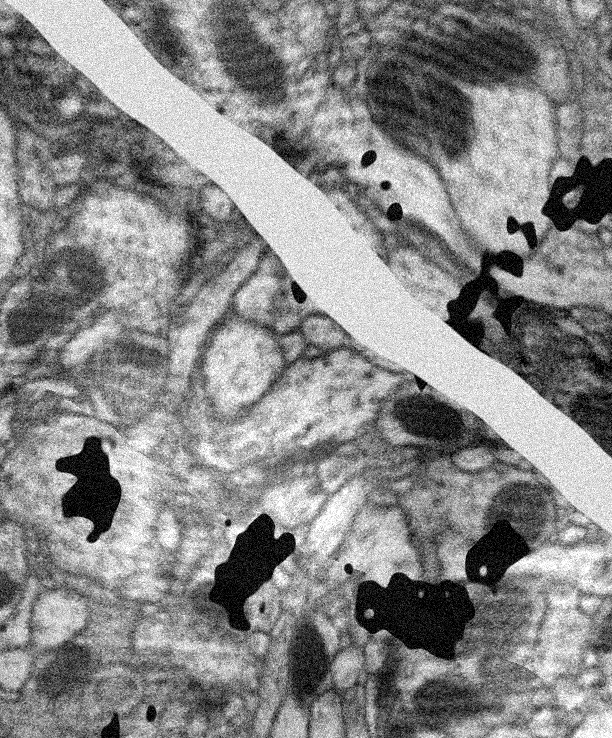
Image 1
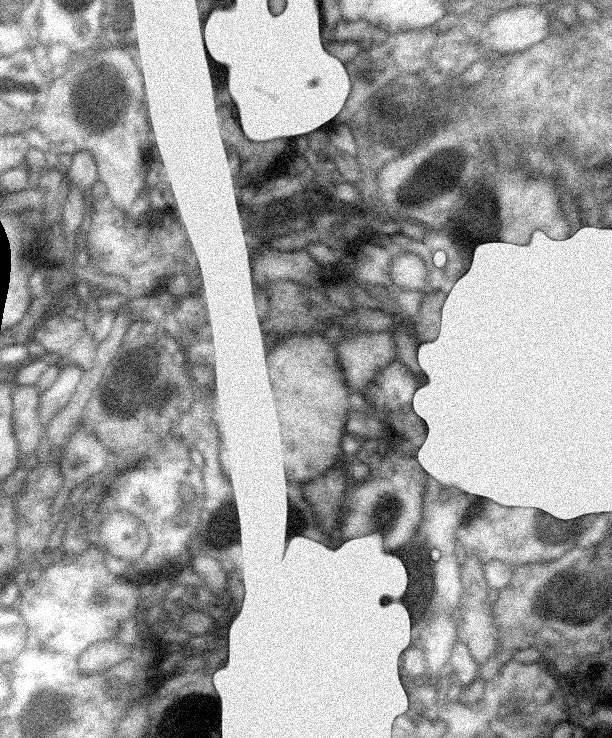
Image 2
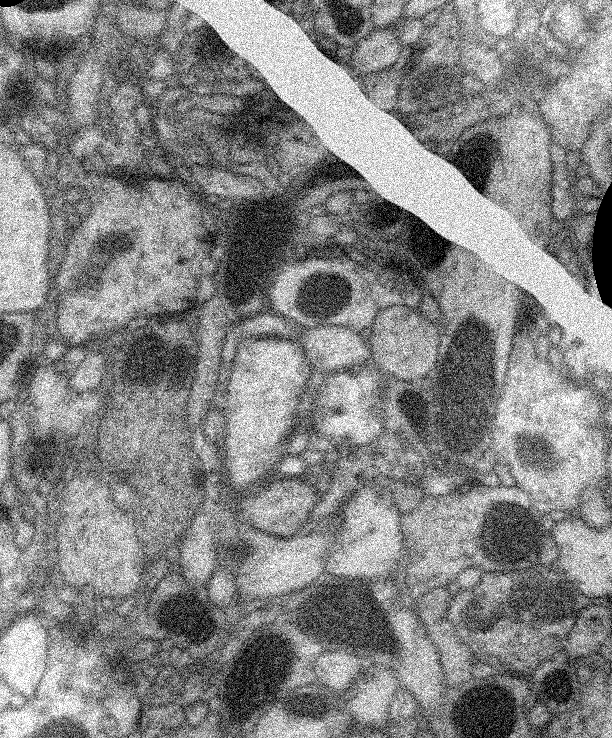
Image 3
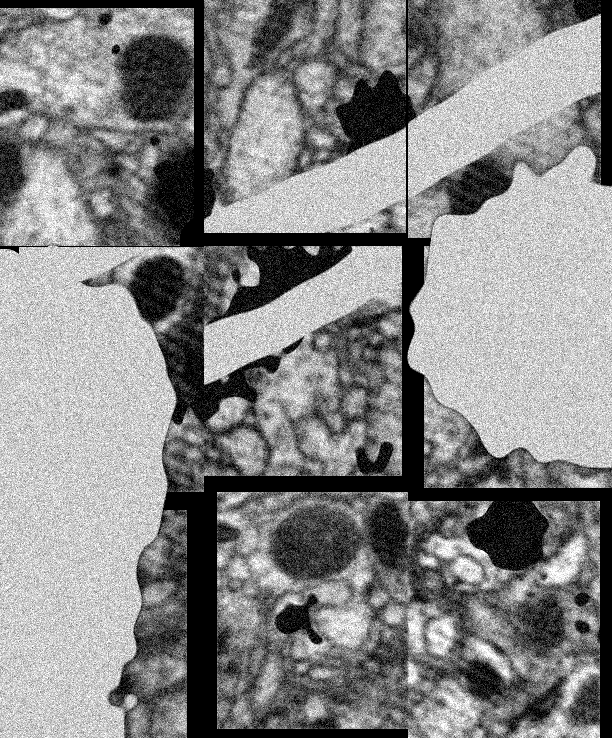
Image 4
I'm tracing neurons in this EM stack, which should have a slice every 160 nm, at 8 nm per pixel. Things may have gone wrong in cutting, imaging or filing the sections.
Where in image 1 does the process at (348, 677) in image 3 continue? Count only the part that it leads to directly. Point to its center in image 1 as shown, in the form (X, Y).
(345, 671)

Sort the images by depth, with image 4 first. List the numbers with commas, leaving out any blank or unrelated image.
4, 2, 3, 1

